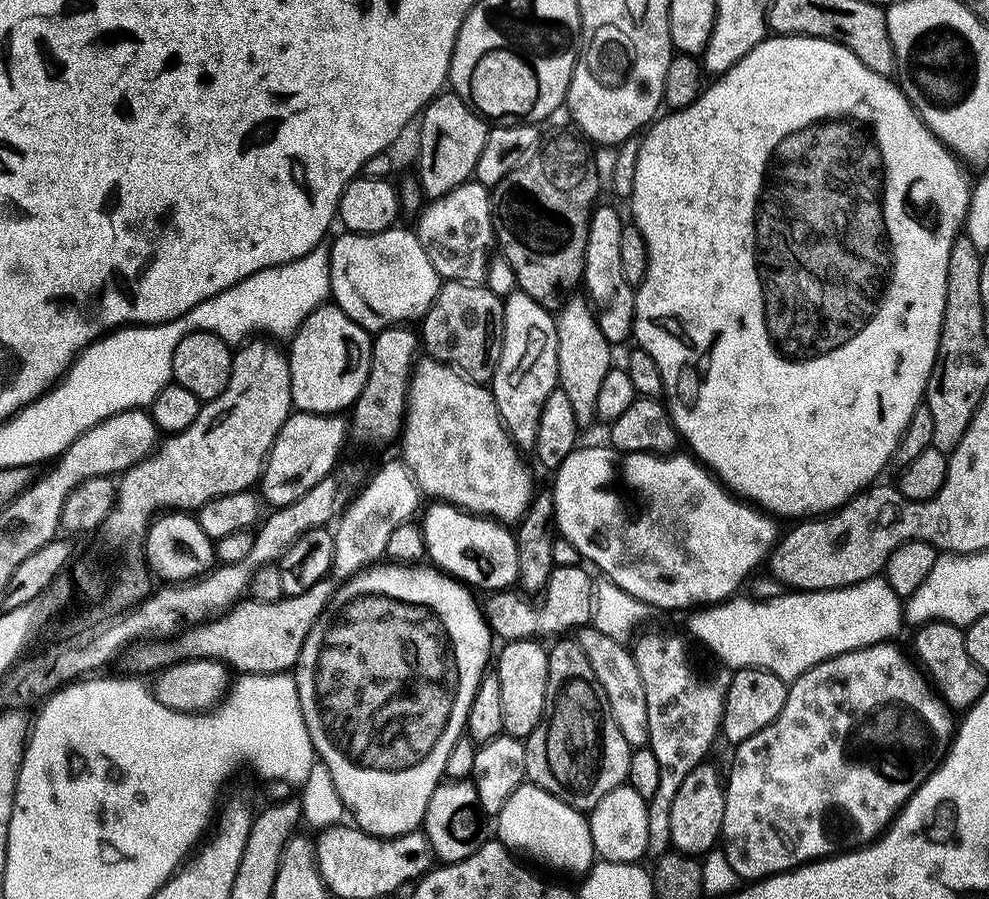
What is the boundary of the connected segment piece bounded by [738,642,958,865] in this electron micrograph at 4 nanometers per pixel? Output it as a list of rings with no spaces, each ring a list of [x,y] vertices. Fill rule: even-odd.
[[[896,642],[875,644],[869,648],[847,652],[838,658],[830,658],[814,666],[814,670],[791,681],[786,706],[782,706],[782,714],[778,714],[778,718],[774,718],[774,722],[770,722],[770,726],[766,726],[762,734],[754,734],[754,738],[738,746],[742,750],[742,770],[780,770],[780,810],[770,828],[778,828],[778,836],[804,836],[804,865],[863,848],[879,840],[888,831],[900,809],[908,804],[912,795],[926,783],[934,765],[947,753],[954,739],[958,724],[955,719],[952,721],[953,709],[934,691],[919,663],[909,653],[908,657],[898,645]]]

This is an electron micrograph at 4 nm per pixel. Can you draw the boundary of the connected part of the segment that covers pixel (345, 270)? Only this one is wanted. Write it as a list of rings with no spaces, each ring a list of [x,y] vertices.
[[[403,226],[389,228],[377,236],[357,236],[340,234],[330,244],[330,278],[332,279],[331,299],[335,307],[340,308],[355,324],[361,324],[369,334],[384,332],[395,324],[404,324],[407,320],[423,321],[440,292],[441,278],[430,266],[426,250],[420,245],[419,235],[415,231],[407,232]]]

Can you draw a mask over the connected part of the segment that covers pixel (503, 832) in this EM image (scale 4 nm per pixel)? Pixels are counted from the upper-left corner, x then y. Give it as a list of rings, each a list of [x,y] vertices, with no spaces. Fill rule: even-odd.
[[[531,782],[521,784],[520,789],[506,802],[506,810],[498,818],[498,839],[507,848],[517,853],[525,852],[560,872],[583,878],[596,867],[598,857],[594,838],[590,834],[589,817],[551,796],[546,790]]]

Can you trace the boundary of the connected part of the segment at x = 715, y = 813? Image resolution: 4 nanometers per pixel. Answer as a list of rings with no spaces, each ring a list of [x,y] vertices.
[[[705,762],[686,778],[682,790],[678,790],[678,799],[674,802],[674,811],[670,813],[670,838],[675,851],[704,858],[707,852],[717,851],[724,834],[726,818],[726,780],[711,762]]]

